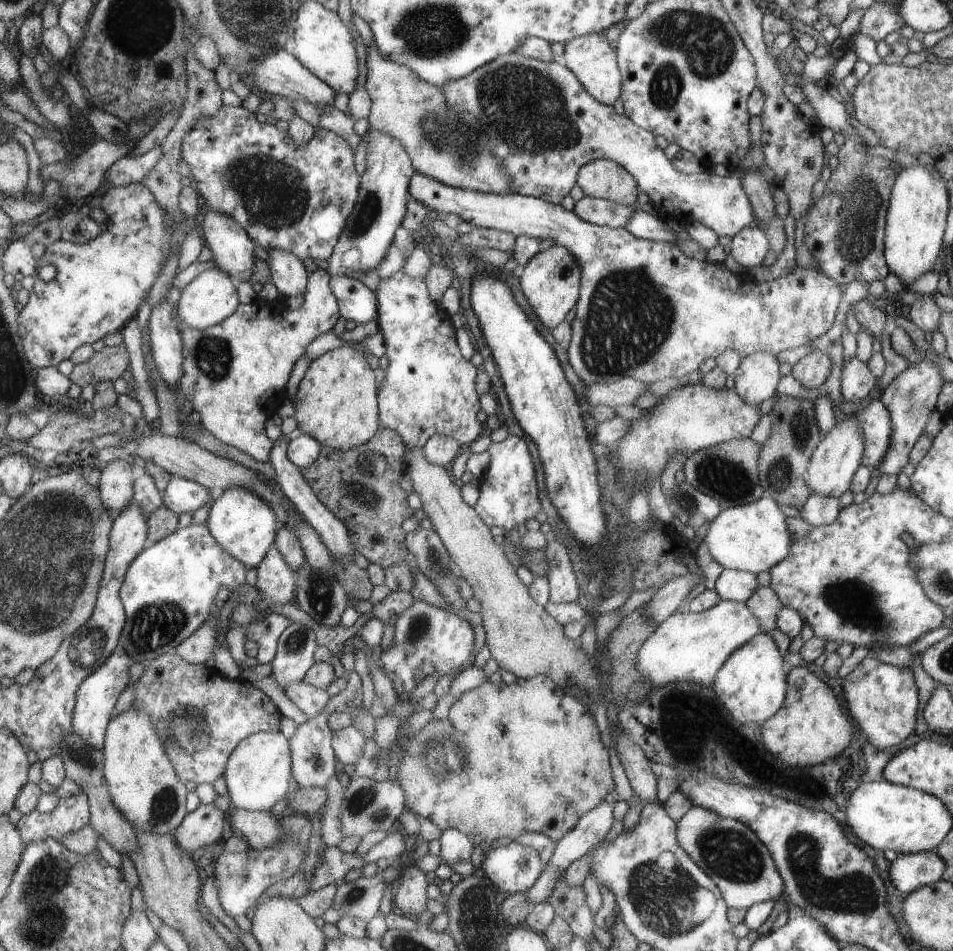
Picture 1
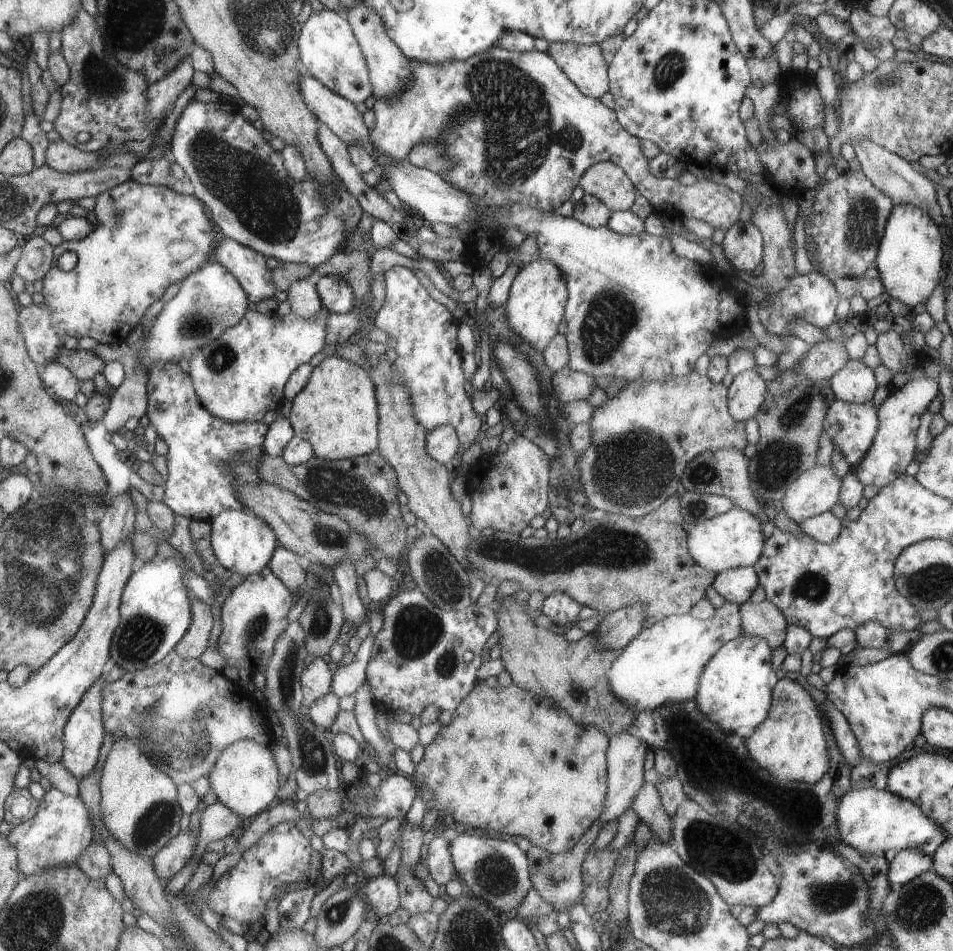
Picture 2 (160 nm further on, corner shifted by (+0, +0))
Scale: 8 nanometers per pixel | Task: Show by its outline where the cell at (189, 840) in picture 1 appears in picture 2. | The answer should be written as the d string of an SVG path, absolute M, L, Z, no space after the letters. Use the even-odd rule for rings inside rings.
M187 831L184 834L177 834L168 846L162 848L161 852L152 858L154 872L162 882L168 882L187 865L195 846L194 836Z

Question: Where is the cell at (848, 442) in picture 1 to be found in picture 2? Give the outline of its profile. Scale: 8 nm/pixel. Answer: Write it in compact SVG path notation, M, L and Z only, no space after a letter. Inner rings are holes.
M816 464L787 488L779 508L792 522L800 526L807 518L830 511L838 503L842 481L832 468Z

